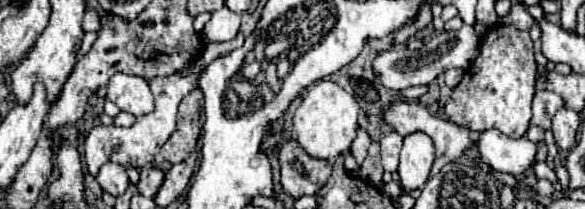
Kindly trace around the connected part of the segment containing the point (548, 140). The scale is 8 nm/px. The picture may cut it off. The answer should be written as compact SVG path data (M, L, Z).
M551 130L545 131L545 137L544 141L547 145L547 159L546 159L546 164L554 170L555 168L555 163L554 159L557 156L559 152L559 148L556 145L555 139L553 137L553 133Z

